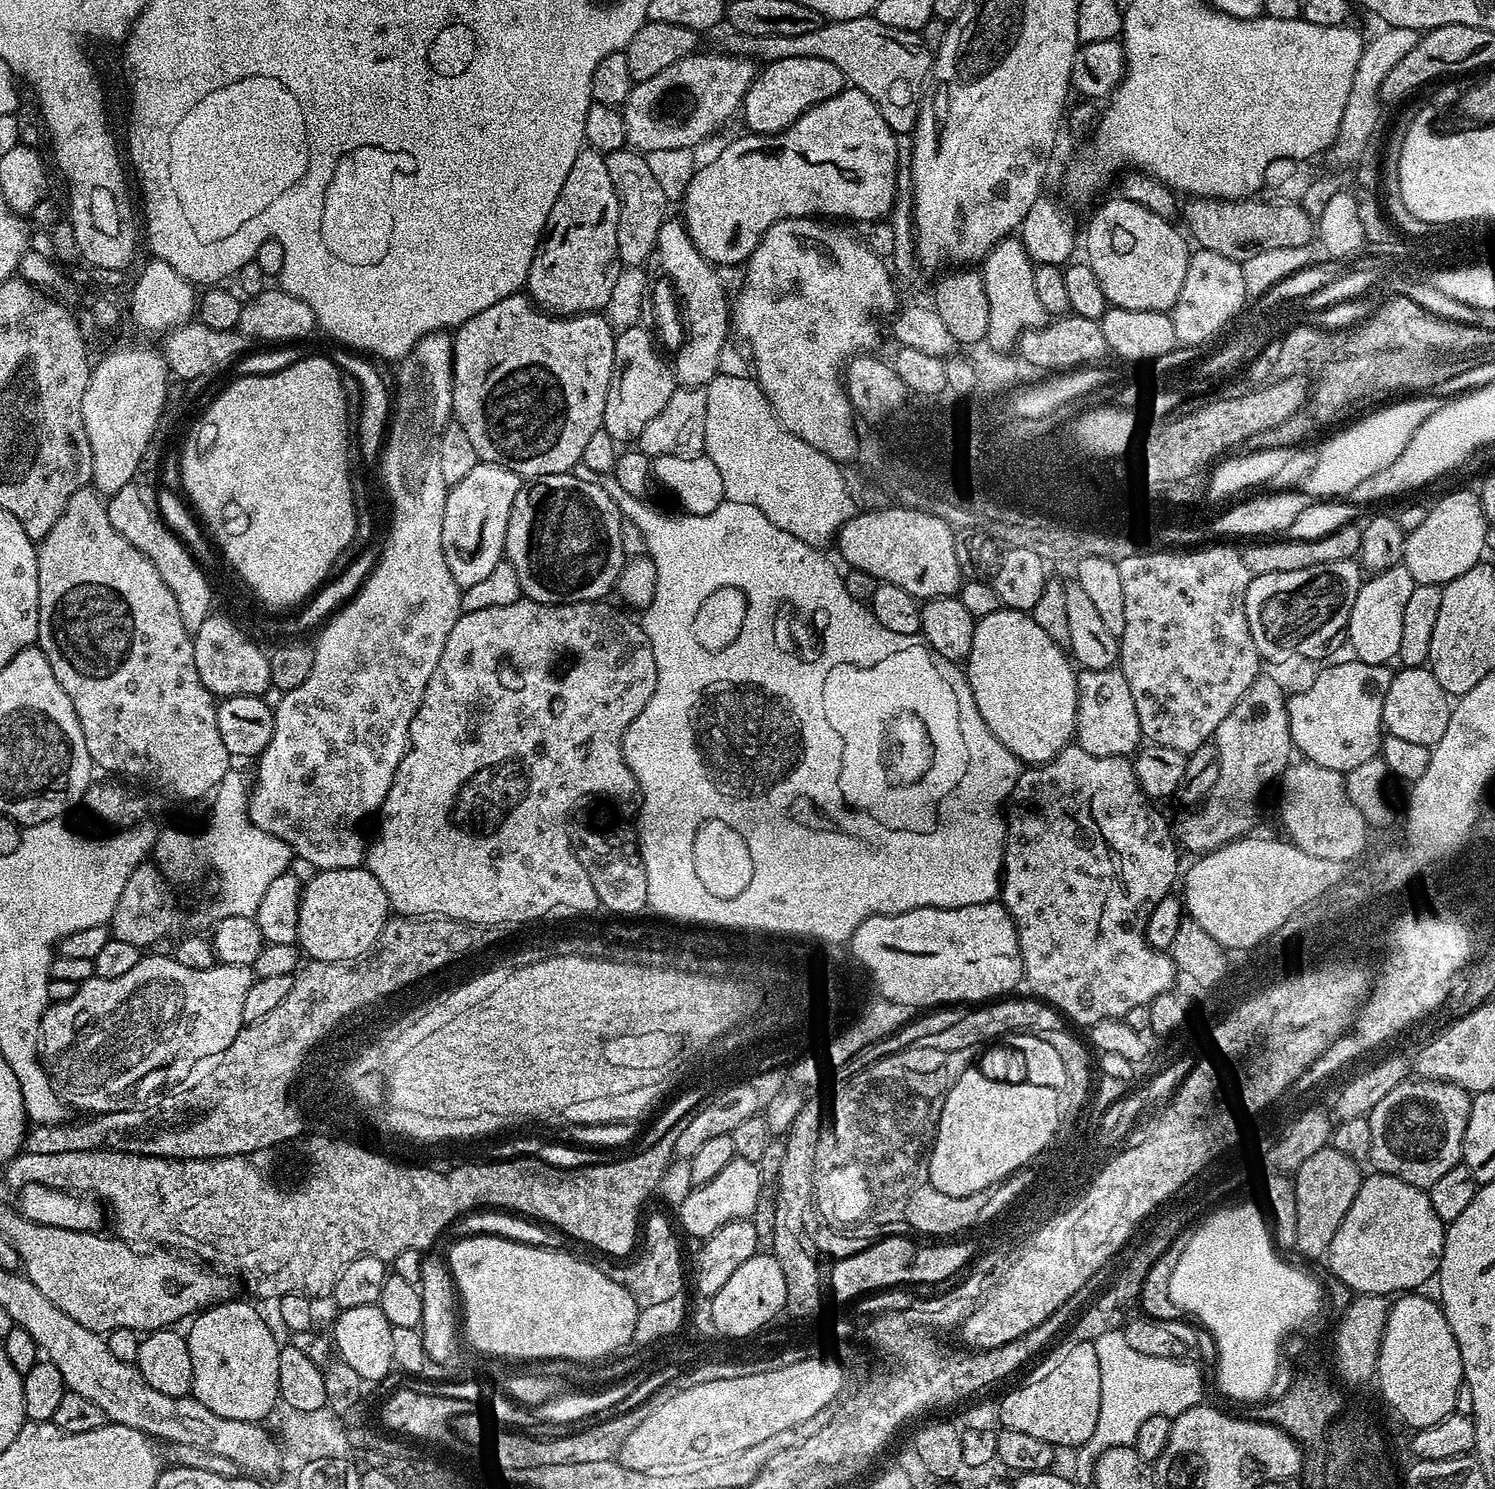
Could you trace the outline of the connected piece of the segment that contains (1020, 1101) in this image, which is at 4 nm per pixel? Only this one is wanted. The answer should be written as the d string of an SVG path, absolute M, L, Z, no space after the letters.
M979 1067L967 1068L962 1078L948 1095L947 1114L940 1117L936 1140L932 1143L932 1157L928 1163L928 1184L951 1196L969 1196L984 1191L992 1181L1000 1182L1012 1174L1016 1164L1026 1160L1040 1148L1052 1130L1056 1128L1054 1110L1042 1110L1036 1106L1033 1087L999 1087L997 1077L980 1076Z

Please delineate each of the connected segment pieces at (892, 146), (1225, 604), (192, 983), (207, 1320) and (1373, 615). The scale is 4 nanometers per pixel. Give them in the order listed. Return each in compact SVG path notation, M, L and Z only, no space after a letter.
M851 86L845 87L844 91L834 98L826 98L826 102L807 108L790 127L783 128L781 132L743 135L738 137L737 140L730 141L709 164L701 163L697 167L682 197L682 204L684 204L683 226L689 234L689 238L693 240L694 246L698 248L711 265L743 265L748 257L752 255L752 251L758 246L758 242L766 234L766 230L770 230L770 226L774 226L774 222L786 218L811 216L813 218L839 218L841 221L860 220L859 222L867 222L882 220L889 215L887 212L891 210L892 203L896 200L896 163L900 160L900 152L896 149L898 136L888 125L886 118L882 118L876 103L865 92L860 92Z
M1216 542L1213 548L1192 550L1172 550L1176 552L1144 552L1138 550L1130 558L1118 562L1118 574L1122 581L1124 605L1126 605L1126 630L1118 637L1120 641L1120 659L1118 667L1130 686L1130 694L1134 697L1134 706L1138 709L1138 726L1140 735L1148 744L1170 746L1170 750L1178 750L1185 754L1198 750L1215 737L1218 726L1226 719L1226 714L1238 706L1238 698L1250 690L1250 686L1261 675L1262 657L1256 648L1254 638L1250 634L1250 622L1246 622L1246 590L1252 580L1252 573L1248 571L1246 562L1242 562L1237 549L1227 548L1227 543Z
M152 954L141 955L138 966L134 966L126 974L121 974L119 978L92 976L77 987L74 998L57 1004L49 1003L48 1009L44 1011L44 1017L40 1023L40 1055L44 1071L48 1073L48 1077L52 1080L57 1097L69 1109L79 1110L81 1107L88 1107L103 1110L112 1108L112 1096L116 1096L116 1092L124 1092L124 1088L128 1088L128 1084L132 1084L132 1080L136 1080L136 1076L144 1076L144 1072L148 1072L148 1068L156 1068L156 1064L164 1064L164 1060L172 1060L172 1056L180 1056L180 1060L196 1060L196 1056L205 1056L208 1061L211 1061L213 1058L220 1057L230 1046L230 1042L234 1042L236 1032L234 1027L232 1028L232 1020L234 1022L242 1021L242 1006L254 979L251 967L217 962L213 964L210 970L189 970L188 967L182 966L182 962L178 962L171 955L148 955Z
M233 1298L205 1308L188 1326L191 1395L202 1402L202 1406L214 1410L214 1414L222 1414L222 1418L267 1421L267 1416L273 1415L280 1400L278 1354L281 1345L276 1344L276 1336L260 1317L259 1310Z
M1403 566L1387 568L1361 583L1346 629L1346 640L1349 640L1354 650L1355 659L1368 665L1380 665L1391 663L1399 655L1403 611L1416 585L1408 568Z

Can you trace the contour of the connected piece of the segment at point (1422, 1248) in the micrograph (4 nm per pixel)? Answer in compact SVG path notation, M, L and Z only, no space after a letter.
M1373 1171L1371 1175L1361 1179L1358 1194L1354 1194L1354 1202L1350 1202L1350 1210L1346 1212L1346 1218L1342 1218L1342 1226L1338 1226L1338 1234L1334 1234L1334 1242L1330 1242L1327 1271L1351 1288L1353 1293L1366 1296L1391 1297L1423 1289L1420 1287L1440 1271L1445 1221L1434 1214L1434 1206L1425 1189L1410 1186L1398 1178L1387 1176L1385 1172Z

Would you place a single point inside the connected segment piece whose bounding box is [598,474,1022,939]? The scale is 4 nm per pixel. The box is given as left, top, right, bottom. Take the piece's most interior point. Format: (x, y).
(746, 734)

